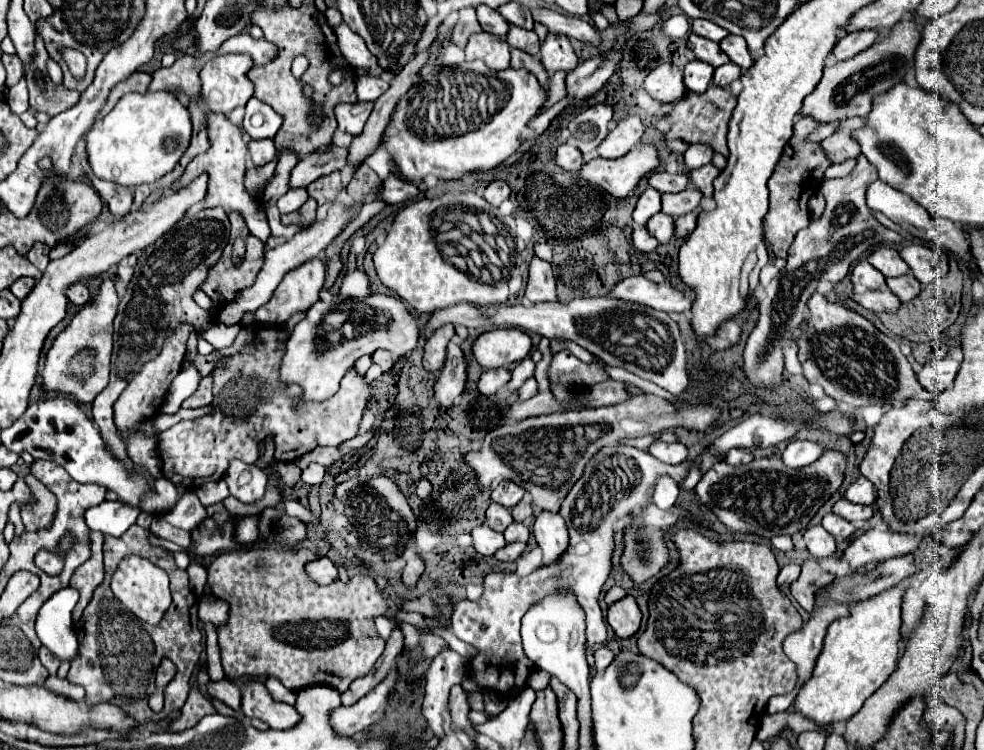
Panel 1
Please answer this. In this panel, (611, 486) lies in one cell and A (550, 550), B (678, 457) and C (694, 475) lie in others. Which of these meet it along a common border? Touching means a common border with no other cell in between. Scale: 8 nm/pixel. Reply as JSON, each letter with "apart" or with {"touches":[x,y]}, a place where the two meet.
{"A":{"touches":[569,540]},"B":{"touches":[663,462]},"C":{"touches":[687,472]}}

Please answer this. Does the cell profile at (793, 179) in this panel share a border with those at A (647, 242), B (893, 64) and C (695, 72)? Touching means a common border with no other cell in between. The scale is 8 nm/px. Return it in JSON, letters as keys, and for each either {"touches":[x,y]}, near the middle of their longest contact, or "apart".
{"A":"apart","B":{"touches":[810,118]},"C":"apart"}

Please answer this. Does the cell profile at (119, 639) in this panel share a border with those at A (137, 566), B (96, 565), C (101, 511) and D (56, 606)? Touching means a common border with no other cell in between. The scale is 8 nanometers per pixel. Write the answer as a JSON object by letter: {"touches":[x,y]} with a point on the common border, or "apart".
{"A":{"touches":[124,605]},"B":{"touches":[103,573]},"C":{"touches":[121,534]},"D":{"touches":[77,643]}}

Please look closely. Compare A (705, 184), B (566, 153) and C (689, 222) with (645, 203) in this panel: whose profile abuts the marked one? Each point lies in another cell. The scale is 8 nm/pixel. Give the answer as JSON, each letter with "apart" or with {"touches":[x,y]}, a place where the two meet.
{"A":"apart","B":"apart","C":"apart"}

